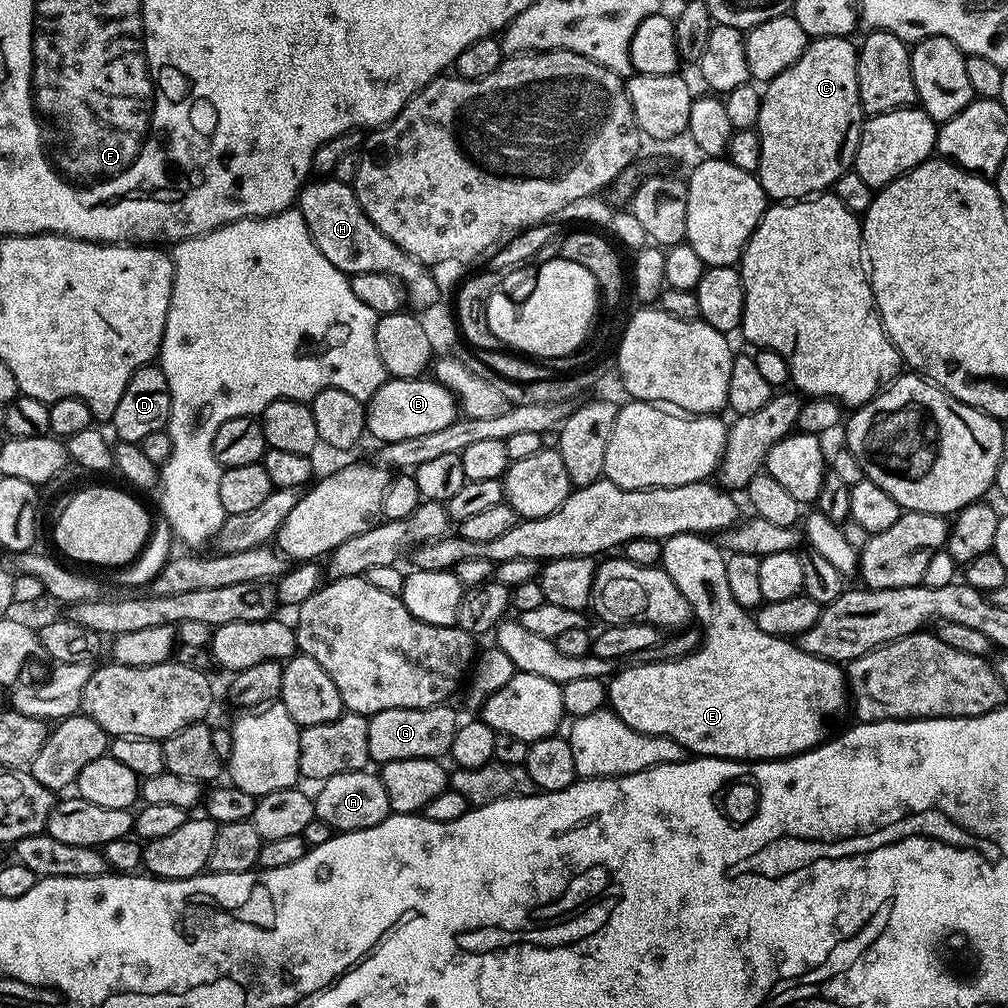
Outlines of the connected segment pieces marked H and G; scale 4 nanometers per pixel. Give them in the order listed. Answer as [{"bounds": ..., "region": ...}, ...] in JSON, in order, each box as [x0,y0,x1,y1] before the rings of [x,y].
[{"bounds":[298,178,440,309],"region":[[[316,178],[300,189],[298,207],[306,218],[313,242],[346,274],[373,272],[393,276],[404,290],[407,303],[413,309],[428,308],[440,296],[440,284],[432,277],[433,269],[406,254],[362,210],[353,185],[343,184],[335,178]]]},{"bounds":[366,703,458,765],"region":[[[447,703],[432,708],[391,708],[368,717],[366,746],[369,761],[377,765],[398,762],[398,758],[430,758],[435,760],[451,753],[458,727],[456,712]]]}]

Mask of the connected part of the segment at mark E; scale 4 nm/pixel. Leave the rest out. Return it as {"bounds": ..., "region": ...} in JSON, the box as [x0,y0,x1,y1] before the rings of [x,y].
{"bounds":[611,532,846,762],"region":[[[687,532],[686,534],[672,536],[669,540],[663,541],[662,544],[662,567],[664,571],[670,574],[674,586],[678,586],[678,590],[682,590],[682,598],[686,598],[686,602],[690,602],[693,617],[697,621],[700,619],[698,621],[699,627],[702,629],[700,647],[680,660],[659,660],[649,664],[629,663],[627,667],[632,671],[632,700],[636,700],[636,704],[632,704],[632,700],[616,700],[611,704],[611,707],[622,718],[622,722],[626,722],[626,726],[651,736],[665,736],[671,740],[676,740],[685,750],[697,757],[718,756],[726,760],[755,762],[757,760],[783,760],[786,756],[797,756],[799,752],[808,752],[816,745],[824,743],[829,735],[828,723],[843,708],[846,708],[845,669],[837,661],[823,660],[814,654],[806,654],[800,648],[799,643],[793,642],[791,639],[779,640],[777,636],[762,634],[762,630],[758,630],[756,625],[755,615],[749,609],[738,606],[738,602],[734,602],[734,594],[730,594],[730,586],[726,579],[726,566],[724,565],[726,556],[721,545],[716,542],[711,544],[708,540],[711,539],[707,535]]]}

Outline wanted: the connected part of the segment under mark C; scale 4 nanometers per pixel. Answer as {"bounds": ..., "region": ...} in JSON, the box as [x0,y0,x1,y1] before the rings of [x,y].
{"bounds":[756,36,866,202],"region":[[[818,36],[809,43],[807,50],[802,54],[802,58],[798,58],[798,62],[794,62],[794,66],[790,66],[786,70],[782,70],[782,74],[778,74],[778,78],[767,81],[766,87],[763,89],[760,101],[762,102],[762,110],[758,110],[758,122],[756,123],[756,133],[760,136],[762,142],[762,162],[760,163],[760,185],[762,190],[767,194],[769,201],[772,202],[791,202],[793,200],[802,200],[811,198],[817,194],[824,194],[831,189],[833,184],[838,182],[838,178],[842,178],[842,174],[846,174],[856,163],[856,151],[858,150],[858,138],[860,131],[866,119],[864,107],[860,104],[860,95],[858,94],[858,48],[855,43],[846,36]]]}

